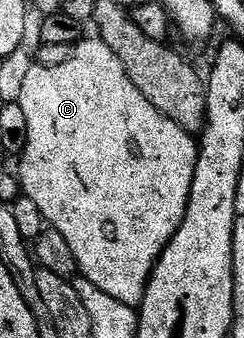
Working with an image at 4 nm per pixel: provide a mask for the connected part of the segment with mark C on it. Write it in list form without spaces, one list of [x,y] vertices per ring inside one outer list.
[[[97,37],[85,39],[83,38],[71,50],[66,63],[51,67],[36,65],[32,69],[28,69],[28,77],[24,80],[24,89],[17,102],[24,109],[24,117],[28,121],[28,141],[20,156],[22,164],[18,167],[18,175],[16,171],[16,179],[18,177],[22,182],[21,194],[31,198],[40,209],[45,222],[51,228],[58,230],[61,236],[68,241],[81,278],[92,281],[92,285],[96,285],[96,289],[100,289],[104,293],[108,293],[108,297],[116,297],[116,301],[138,309],[142,306],[142,298],[146,292],[150,275],[158,264],[163,249],[170,244],[171,237],[176,233],[176,229],[180,229],[186,216],[194,166],[198,160],[199,144],[191,132],[182,129],[176,121],[164,117],[164,113],[160,113],[160,109],[156,109],[156,105],[152,105],[152,101],[148,101],[148,97],[144,97],[144,93],[140,93],[140,89],[136,89],[136,85],[132,85],[128,73],[124,73],[124,65],[120,65],[116,53],[112,53],[112,49],[108,49],[108,45],[104,45]]]

